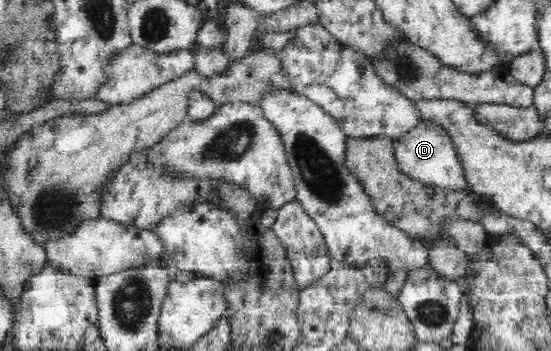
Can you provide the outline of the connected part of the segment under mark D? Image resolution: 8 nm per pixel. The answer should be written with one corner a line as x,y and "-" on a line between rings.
428,121
418,123
416,127
408,129
393,141
393,151
397,167
410,179
414,179
425,187
440,190
468,190
468,181
454,150
453,142
447,132
438,125

